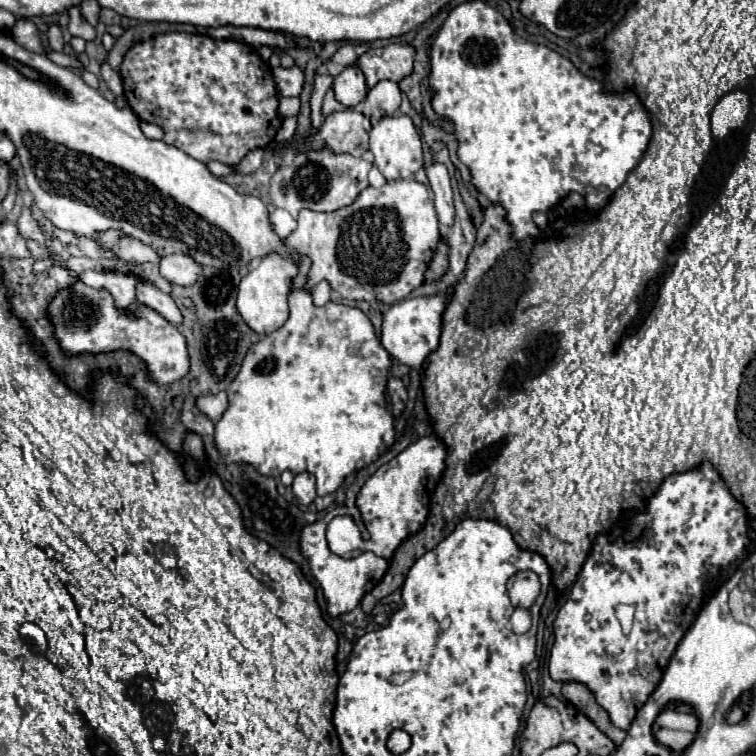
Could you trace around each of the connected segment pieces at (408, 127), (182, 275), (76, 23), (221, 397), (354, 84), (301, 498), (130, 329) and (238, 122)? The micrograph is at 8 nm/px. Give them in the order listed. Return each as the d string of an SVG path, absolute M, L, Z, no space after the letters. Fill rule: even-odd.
M407 114L383 116L371 130L369 150L375 154L375 166L387 180L409 178L419 168L423 168L423 142L417 128L413 126L413 120Z
M169 254L161 258L161 276L171 284L193 286L201 276L201 266L185 254Z
M71 8L71 10L69 10L69 16L71 16L69 32L71 32L73 36L79 36L79 38L83 38L83 40L87 40L87 42L95 40L97 32L95 32L95 28L79 14L79 8Z
M219 392L215 396L197 396L195 406L201 408L203 416L209 416L209 420L217 422L221 418L221 414L225 412L225 408L227 408L227 394Z
M347 66L339 76L335 76L333 90L335 90L335 98L343 106L347 108L357 106L367 96L367 84L361 68Z
M301 472L295 476L293 480L293 494L297 498L299 504L309 506L315 498L317 498L317 490L315 490L315 476L309 472Z
M79 280L73 286L59 290L47 304L47 318L51 322L59 350L69 358L81 354L109 354L115 350L127 350L145 364L147 374L155 384L175 382L189 372L185 336L159 312L145 304L133 302L125 310L119 310L113 296L109 296L105 288L91 288Z
M169 32L159 34L147 42L135 44L123 60L121 66L125 98L131 110L145 122L163 126L165 132L177 128L191 130L207 130L233 140L241 152L251 152L255 148L265 148L275 140L283 120L279 114L279 92L273 80L269 64L259 56L259 52L239 40L215 40L203 34L185 34L185 32ZM159 78L175 80L165 82L165 86L157 86Z

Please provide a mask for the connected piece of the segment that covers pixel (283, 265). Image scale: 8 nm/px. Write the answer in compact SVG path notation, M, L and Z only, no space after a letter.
M271 252L265 256L257 268L251 268L241 284L239 284L239 296L237 296L237 310L243 316L243 320L249 324L251 330L257 334L273 332L285 324L289 318L287 310L287 296L293 290L293 276L299 272L299 260L297 258L283 258L277 252Z

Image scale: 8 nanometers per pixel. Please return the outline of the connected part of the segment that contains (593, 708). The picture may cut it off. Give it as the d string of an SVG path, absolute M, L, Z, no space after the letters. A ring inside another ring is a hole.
M565 682L563 684L563 696L575 706L579 708L579 712L583 712L601 732L605 732L615 744L621 744L625 738L625 730L613 728L609 714L597 704L595 694L581 682Z

